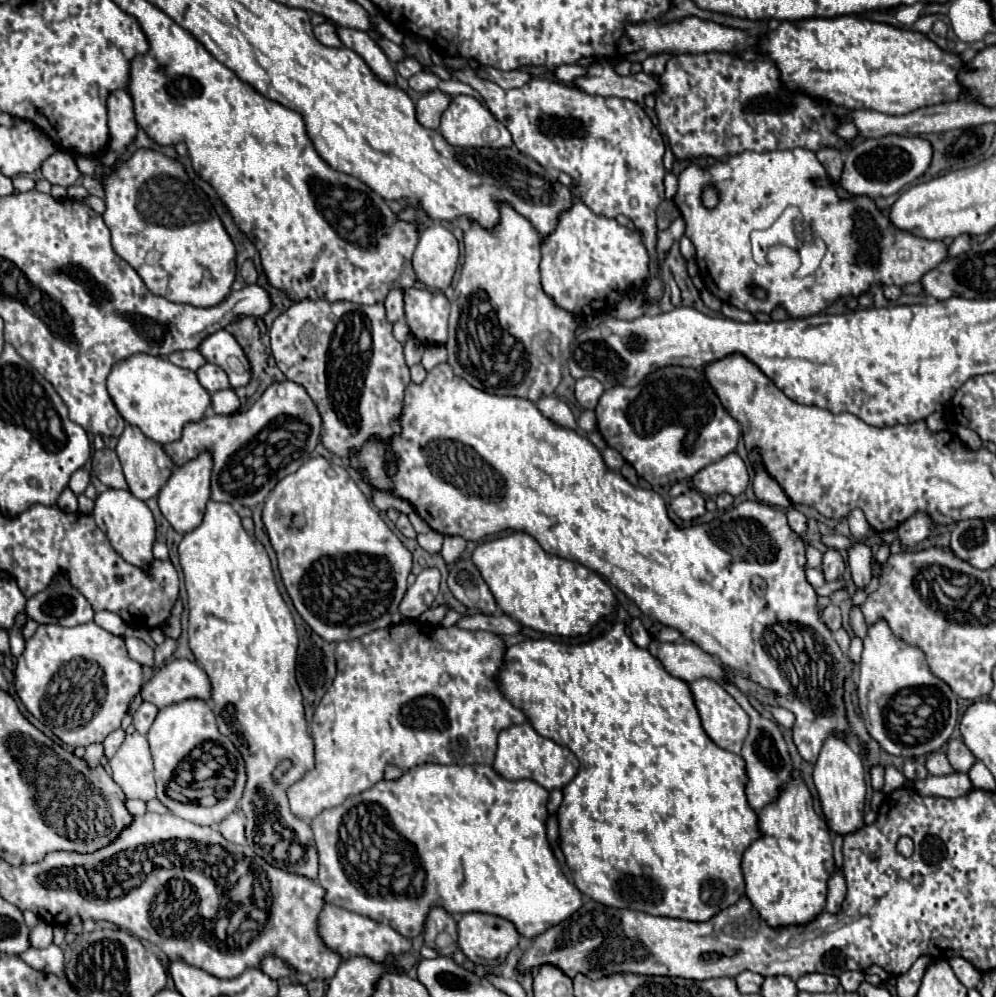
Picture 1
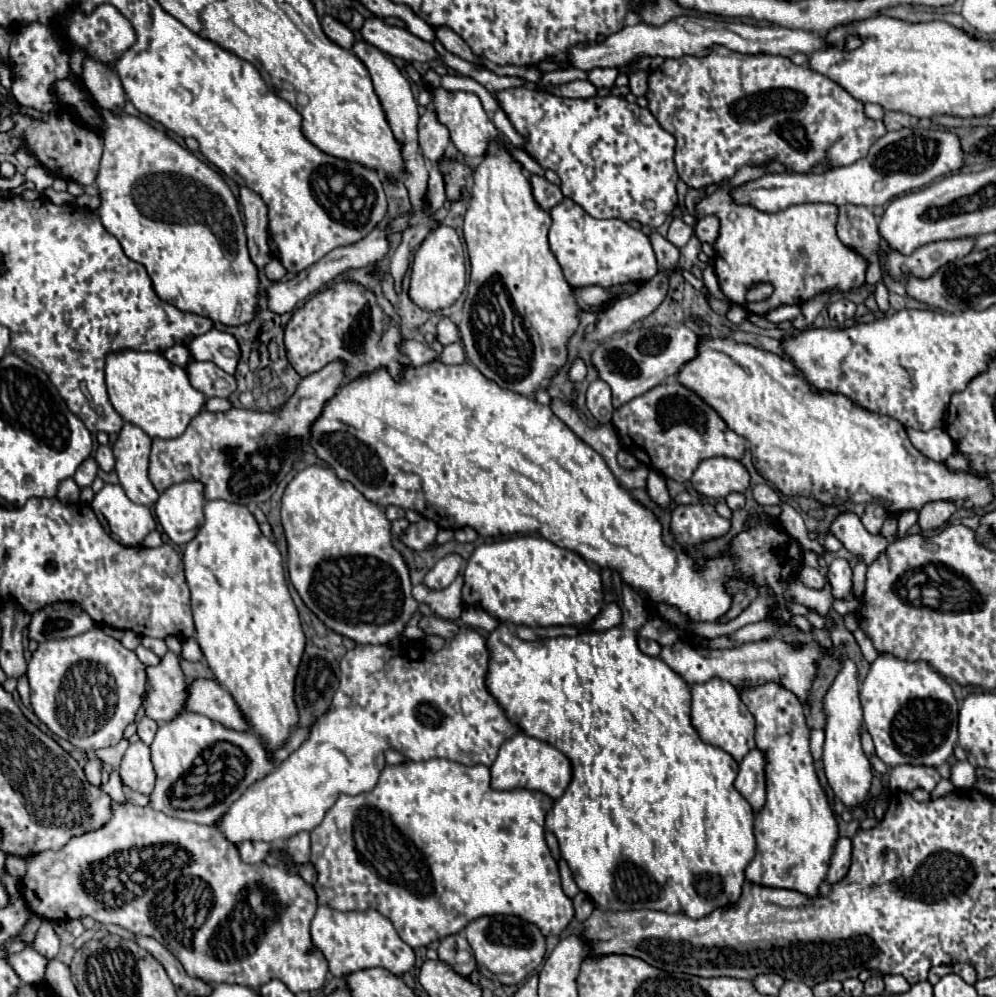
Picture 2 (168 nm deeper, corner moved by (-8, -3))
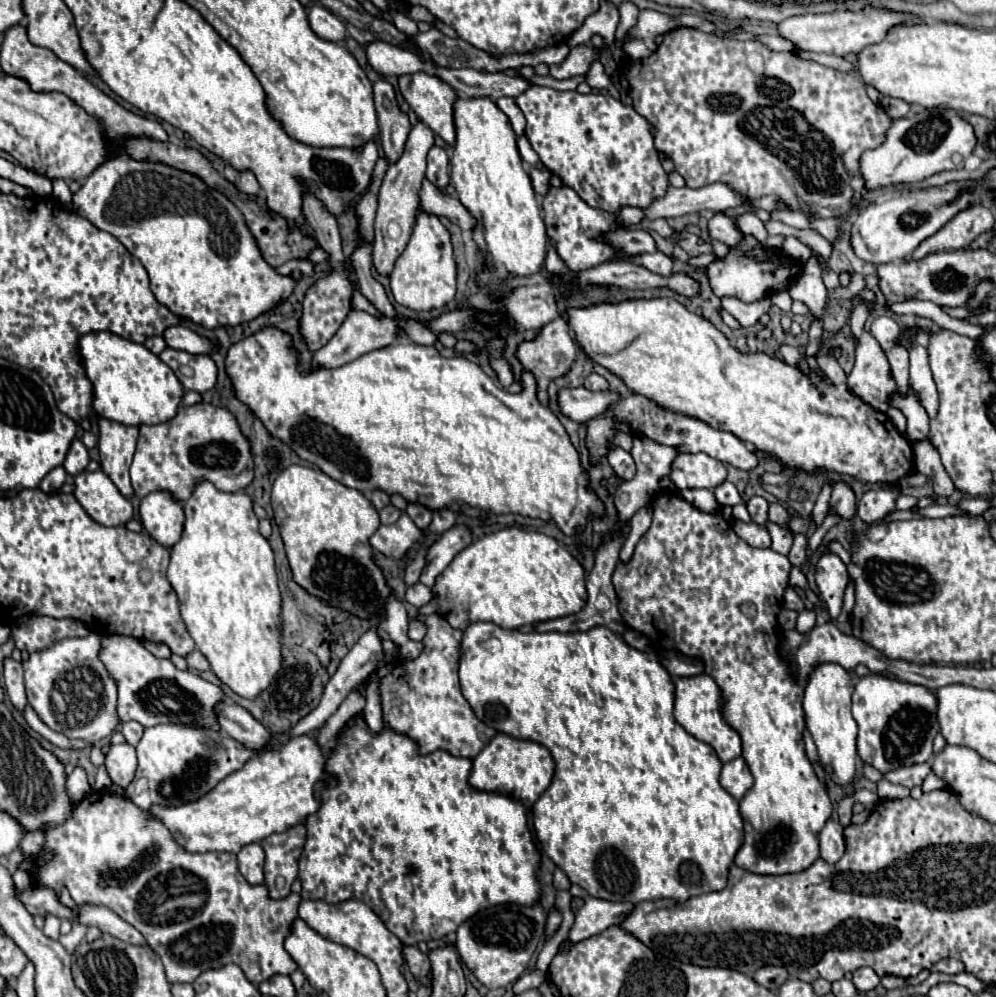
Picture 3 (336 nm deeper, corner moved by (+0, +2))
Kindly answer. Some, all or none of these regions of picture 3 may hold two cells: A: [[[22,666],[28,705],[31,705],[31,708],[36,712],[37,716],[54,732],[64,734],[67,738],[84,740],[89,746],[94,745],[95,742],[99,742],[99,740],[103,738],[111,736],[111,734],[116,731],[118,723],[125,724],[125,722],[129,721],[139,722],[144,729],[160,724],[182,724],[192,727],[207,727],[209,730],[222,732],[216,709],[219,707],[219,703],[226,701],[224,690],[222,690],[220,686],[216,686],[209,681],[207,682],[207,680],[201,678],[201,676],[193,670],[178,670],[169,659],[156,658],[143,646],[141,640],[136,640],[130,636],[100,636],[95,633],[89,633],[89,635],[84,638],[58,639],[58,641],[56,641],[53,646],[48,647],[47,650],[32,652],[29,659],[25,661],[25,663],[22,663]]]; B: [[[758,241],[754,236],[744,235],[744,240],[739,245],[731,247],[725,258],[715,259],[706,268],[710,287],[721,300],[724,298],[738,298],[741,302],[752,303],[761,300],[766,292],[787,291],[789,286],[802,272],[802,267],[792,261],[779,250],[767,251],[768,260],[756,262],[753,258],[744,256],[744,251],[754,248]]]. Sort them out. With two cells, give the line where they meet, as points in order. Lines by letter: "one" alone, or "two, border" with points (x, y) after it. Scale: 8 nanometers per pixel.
A: two, border (101, 636), (100, 648), (97, 652), (98, 658), (116, 685), (115, 713), (119, 722)
B: one

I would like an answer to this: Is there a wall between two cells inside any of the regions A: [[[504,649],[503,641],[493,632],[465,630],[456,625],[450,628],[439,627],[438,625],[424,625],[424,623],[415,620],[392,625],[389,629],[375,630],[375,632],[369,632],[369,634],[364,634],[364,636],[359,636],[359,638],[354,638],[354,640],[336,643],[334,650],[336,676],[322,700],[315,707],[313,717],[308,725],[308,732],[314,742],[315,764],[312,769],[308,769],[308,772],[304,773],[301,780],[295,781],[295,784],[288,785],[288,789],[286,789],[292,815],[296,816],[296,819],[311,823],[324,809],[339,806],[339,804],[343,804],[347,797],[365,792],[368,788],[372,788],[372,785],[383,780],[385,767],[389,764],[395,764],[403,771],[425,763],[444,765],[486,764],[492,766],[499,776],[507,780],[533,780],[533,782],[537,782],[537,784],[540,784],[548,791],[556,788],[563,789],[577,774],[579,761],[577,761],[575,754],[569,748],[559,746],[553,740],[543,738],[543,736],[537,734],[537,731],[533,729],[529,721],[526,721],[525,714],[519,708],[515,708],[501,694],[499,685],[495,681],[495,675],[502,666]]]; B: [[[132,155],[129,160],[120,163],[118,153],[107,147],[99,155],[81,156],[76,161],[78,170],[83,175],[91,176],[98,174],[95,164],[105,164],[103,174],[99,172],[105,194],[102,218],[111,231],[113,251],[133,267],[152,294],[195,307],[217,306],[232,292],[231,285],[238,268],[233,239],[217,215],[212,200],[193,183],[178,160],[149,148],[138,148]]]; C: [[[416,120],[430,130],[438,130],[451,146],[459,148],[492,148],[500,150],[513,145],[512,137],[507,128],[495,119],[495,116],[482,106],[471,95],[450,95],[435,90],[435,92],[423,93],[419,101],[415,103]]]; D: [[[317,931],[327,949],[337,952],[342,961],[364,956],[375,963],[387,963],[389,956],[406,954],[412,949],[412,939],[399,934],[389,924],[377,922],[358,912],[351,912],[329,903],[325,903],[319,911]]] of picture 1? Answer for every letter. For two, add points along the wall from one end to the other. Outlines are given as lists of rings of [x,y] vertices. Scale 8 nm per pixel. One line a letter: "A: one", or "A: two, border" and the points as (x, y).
A: two, border (525, 721), (505, 727), (498, 734), (492, 765)
B: one
C: two, border (451, 97), (440, 115), (438, 129)
D: one

